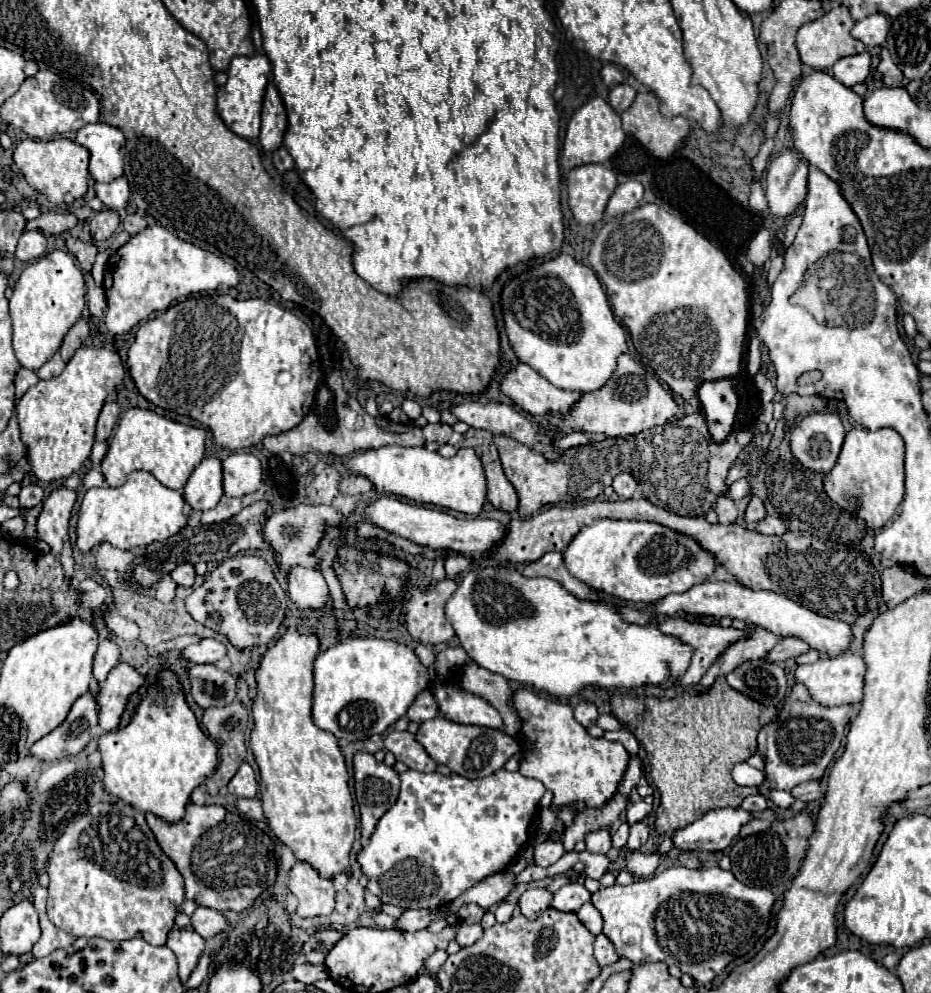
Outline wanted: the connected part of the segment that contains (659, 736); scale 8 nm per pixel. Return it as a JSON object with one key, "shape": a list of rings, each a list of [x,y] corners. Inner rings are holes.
{"shape":[[[718,677],[704,693],[684,691],[674,699],[632,697],[616,693],[610,699],[612,713],[634,733],[650,759],[650,775],[660,791],[656,833],[670,835],[700,819],[708,809],[738,807],[752,789],[738,787],[730,771],[756,751],[758,731],[776,719],[774,707],[764,707]]]}

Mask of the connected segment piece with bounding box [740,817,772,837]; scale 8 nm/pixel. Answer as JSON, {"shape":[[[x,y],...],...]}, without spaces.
{"shape":[[[754,817],[748,825],[744,825],[744,827],[742,827],[740,837],[748,837],[748,835],[752,835],[752,833],[762,833],[762,831],[766,831],[766,829],[770,829],[770,827],[772,827],[772,823],[770,823],[770,821]]]}

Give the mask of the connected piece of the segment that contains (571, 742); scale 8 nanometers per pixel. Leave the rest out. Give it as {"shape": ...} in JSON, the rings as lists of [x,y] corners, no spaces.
{"shape":[[[520,687],[512,695],[510,705],[522,721],[516,735],[522,751],[518,771],[542,781],[544,787],[554,793],[550,809],[556,813],[564,829],[574,823],[574,805],[578,801],[584,801],[586,807],[600,809],[616,795],[630,761],[628,751],[620,743],[588,735],[586,727],[582,727],[574,719],[572,707],[568,703],[548,699],[546,695],[538,695],[536,691],[530,691],[526,687]]]}

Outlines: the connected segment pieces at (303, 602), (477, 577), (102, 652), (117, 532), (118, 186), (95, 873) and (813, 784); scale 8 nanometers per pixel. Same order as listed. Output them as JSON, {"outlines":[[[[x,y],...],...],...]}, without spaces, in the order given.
{"outlines":[[[[294,567],[288,573],[288,595],[302,611],[320,611],[332,603],[330,589],[318,569]]],[[[488,567],[470,571],[454,595],[446,601],[446,617],[452,623],[460,647],[474,663],[510,681],[526,683],[556,697],[572,697],[586,685],[640,687],[656,685],[672,675],[682,675],[690,663],[692,649],[678,639],[662,635],[656,625],[626,625],[606,603],[580,601],[552,579],[528,579],[512,567]]],[[[104,639],[94,655],[94,679],[104,681],[108,673],[120,663],[120,647],[112,639]]],[[[134,471],[126,477],[122,487],[94,487],[88,489],[78,515],[78,539],[76,547],[82,553],[90,553],[100,543],[110,543],[116,549],[132,549],[150,545],[154,541],[166,541],[186,527],[186,515],[182,513],[184,499],[180,491],[164,487],[146,471]]],[[[124,177],[116,179],[116,181],[110,181],[110,183],[98,183],[98,181],[92,181],[94,185],[94,191],[96,191],[96,197],[108,207],[108,209],[120,209],[126,205],[128,197],[130,197],[130,191],[128,191],[128,181]]],[[[98,803],[84,817],[72,821],[54,843],[48,859],[48,877],[48,917],[72,937],[100,937],[108,941],[138,937],[150,945],[164,945],[178,907],[184,901],[182,875],[160,851],[144,813],[126,803]]],[[[806,781],[796,785],[790,793],[802,801],[816,801],[816,799],[822,799],[824,789],[822,789],[822,781]]]]}

